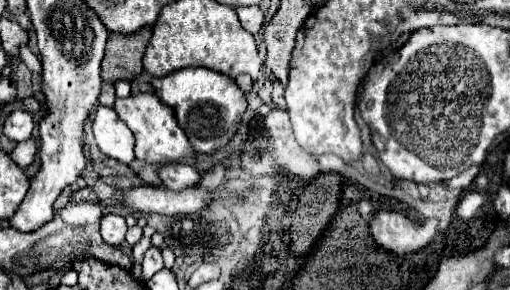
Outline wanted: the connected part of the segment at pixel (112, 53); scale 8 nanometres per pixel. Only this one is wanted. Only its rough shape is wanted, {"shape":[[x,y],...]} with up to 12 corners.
{"shape":[[152,28],[110,34],[102,80],[134,80]]}

